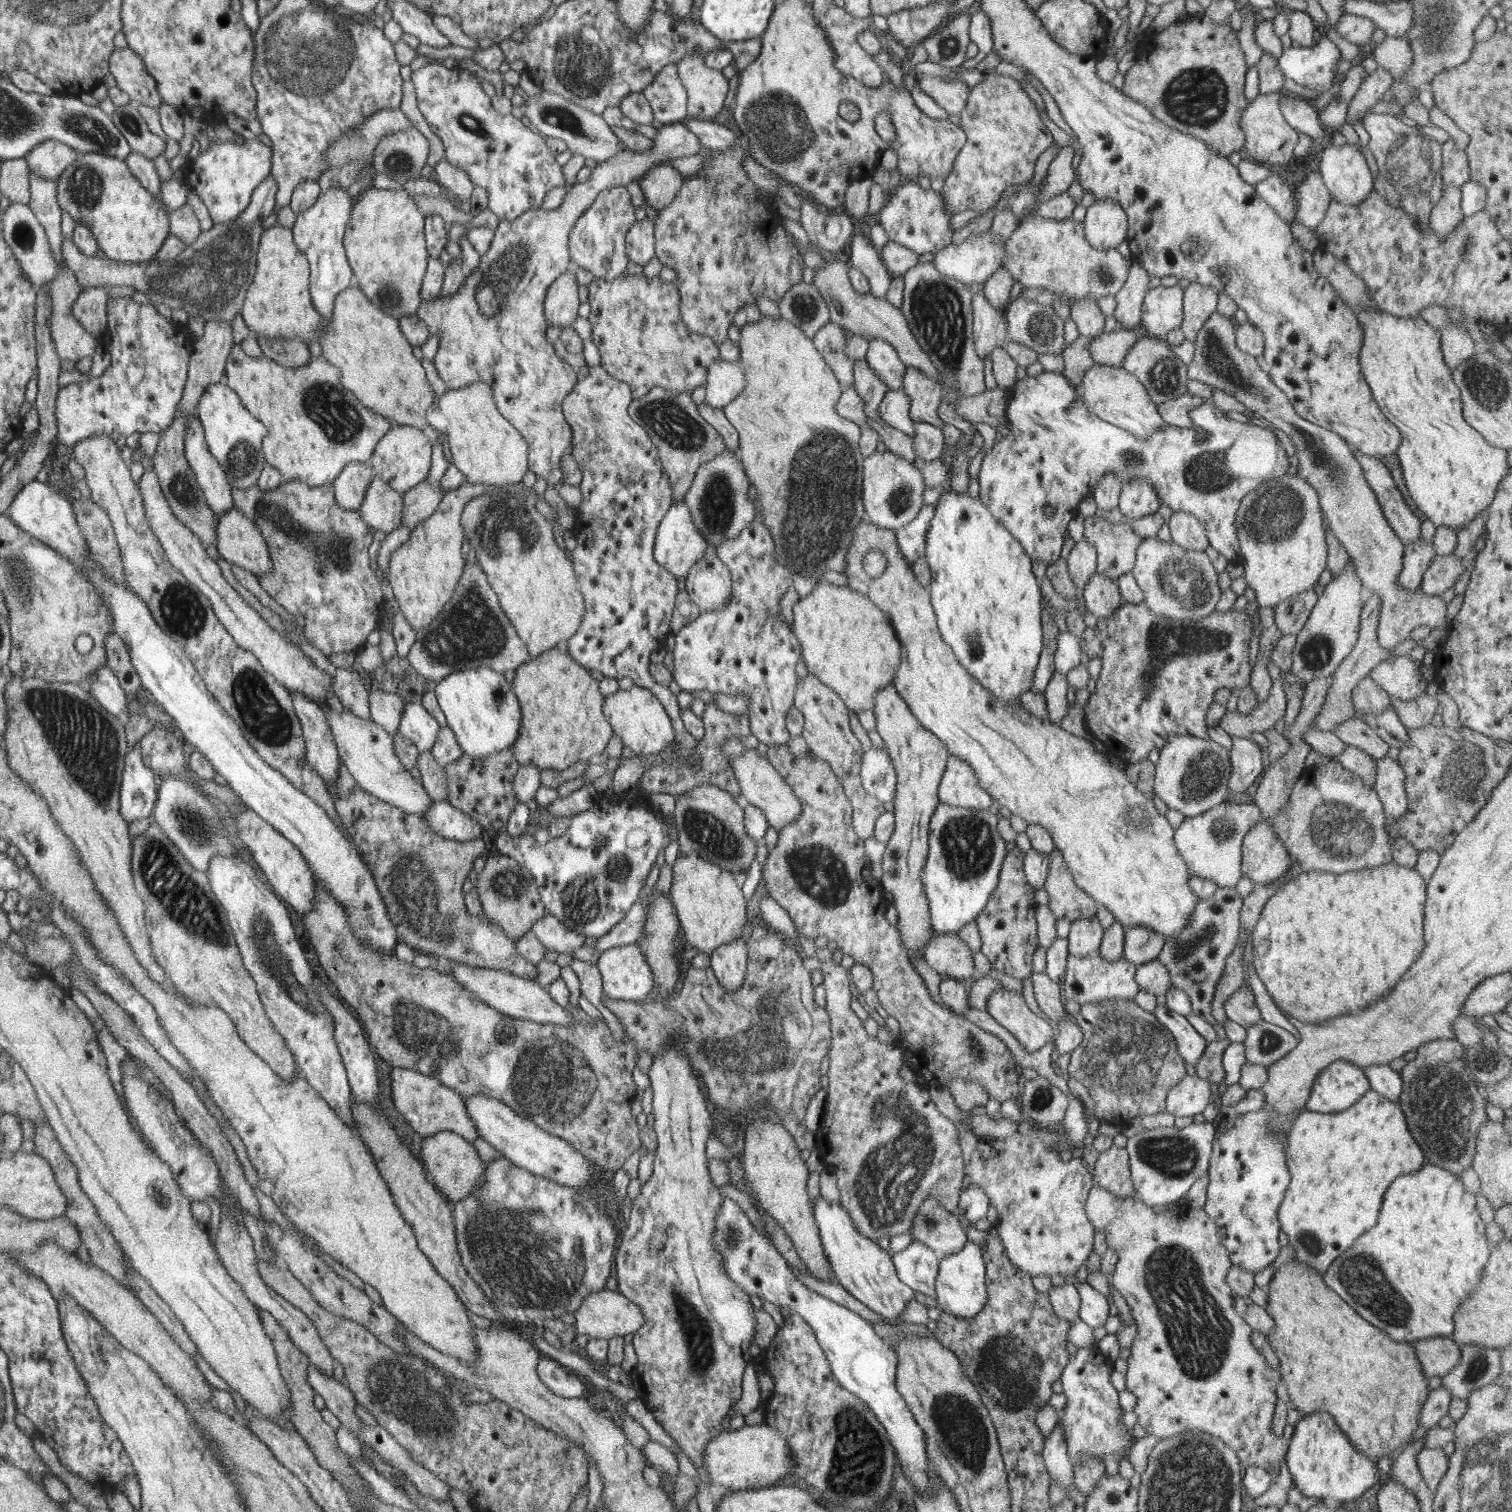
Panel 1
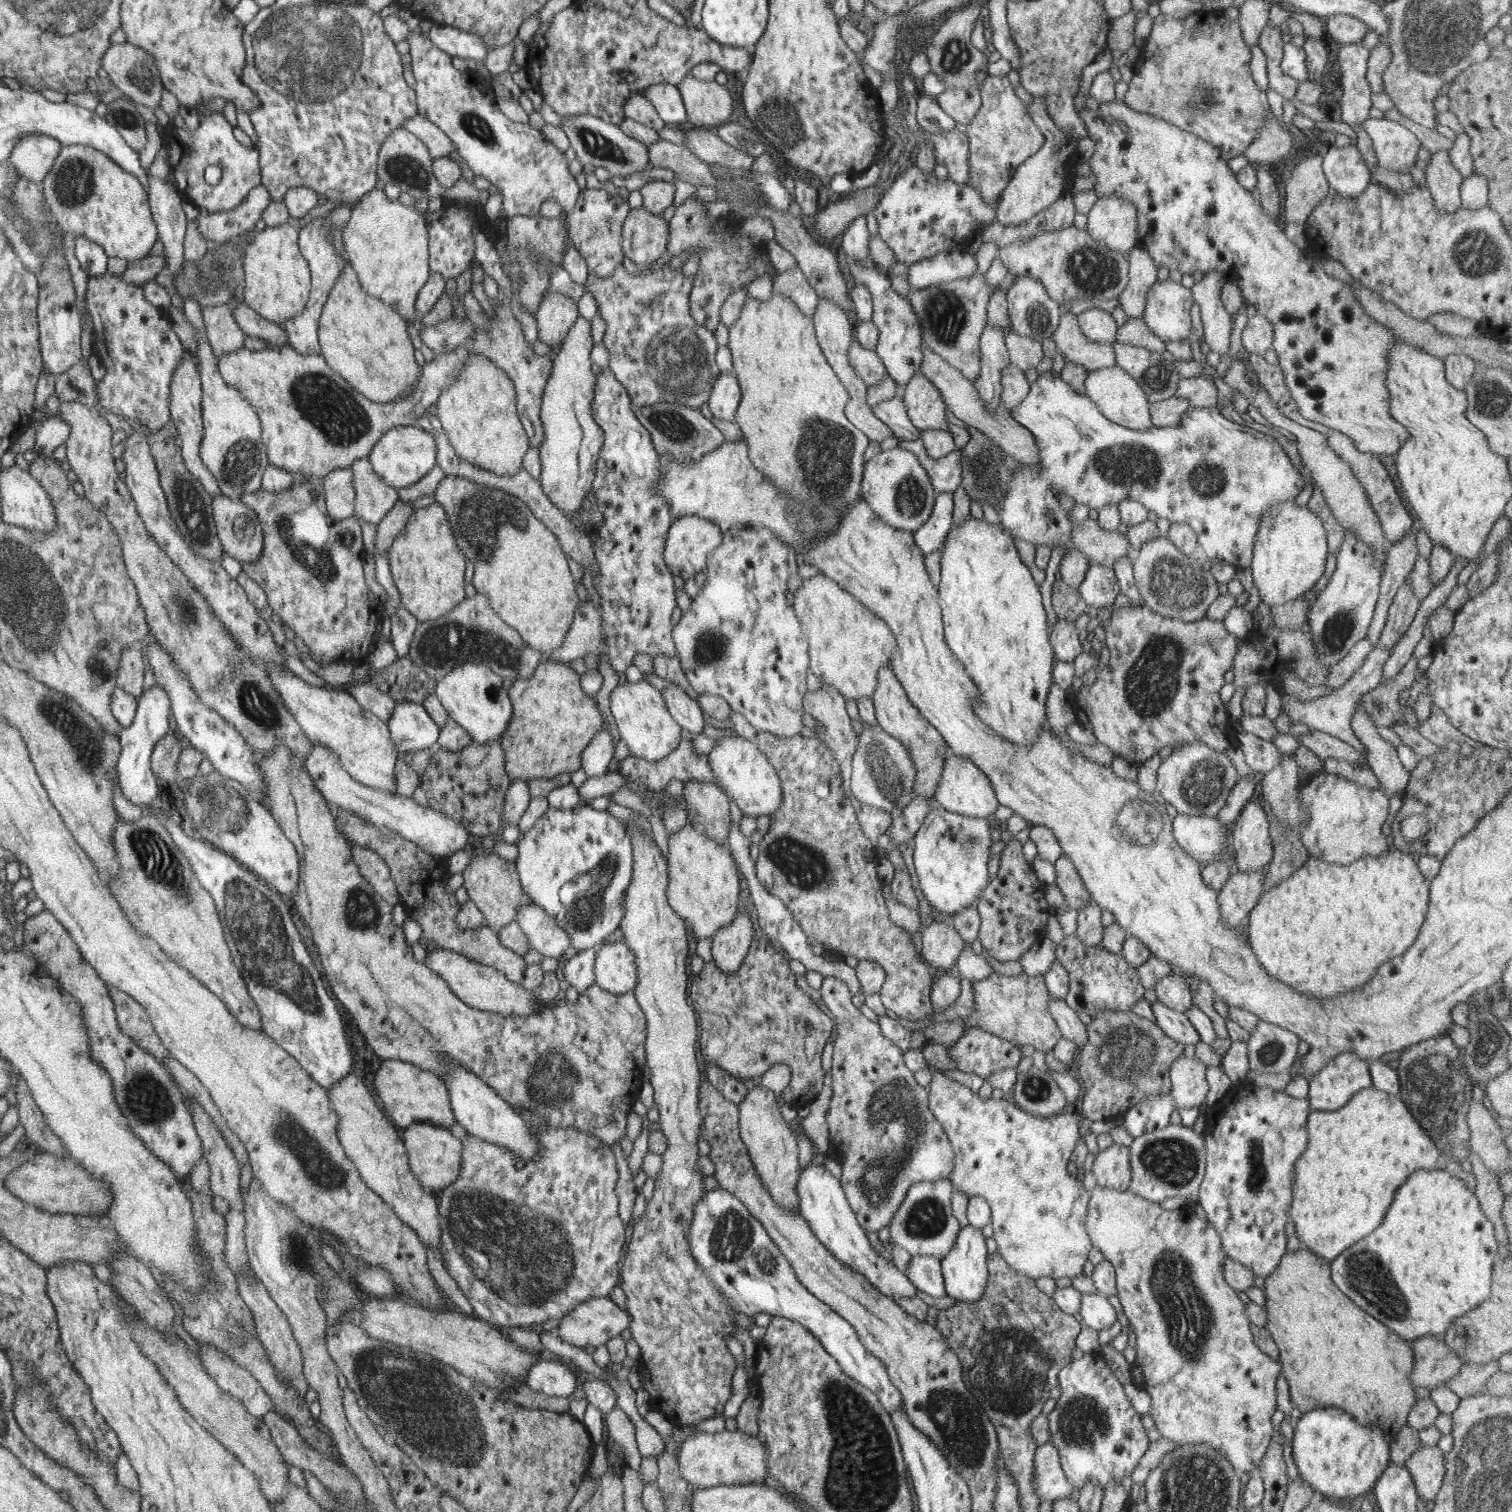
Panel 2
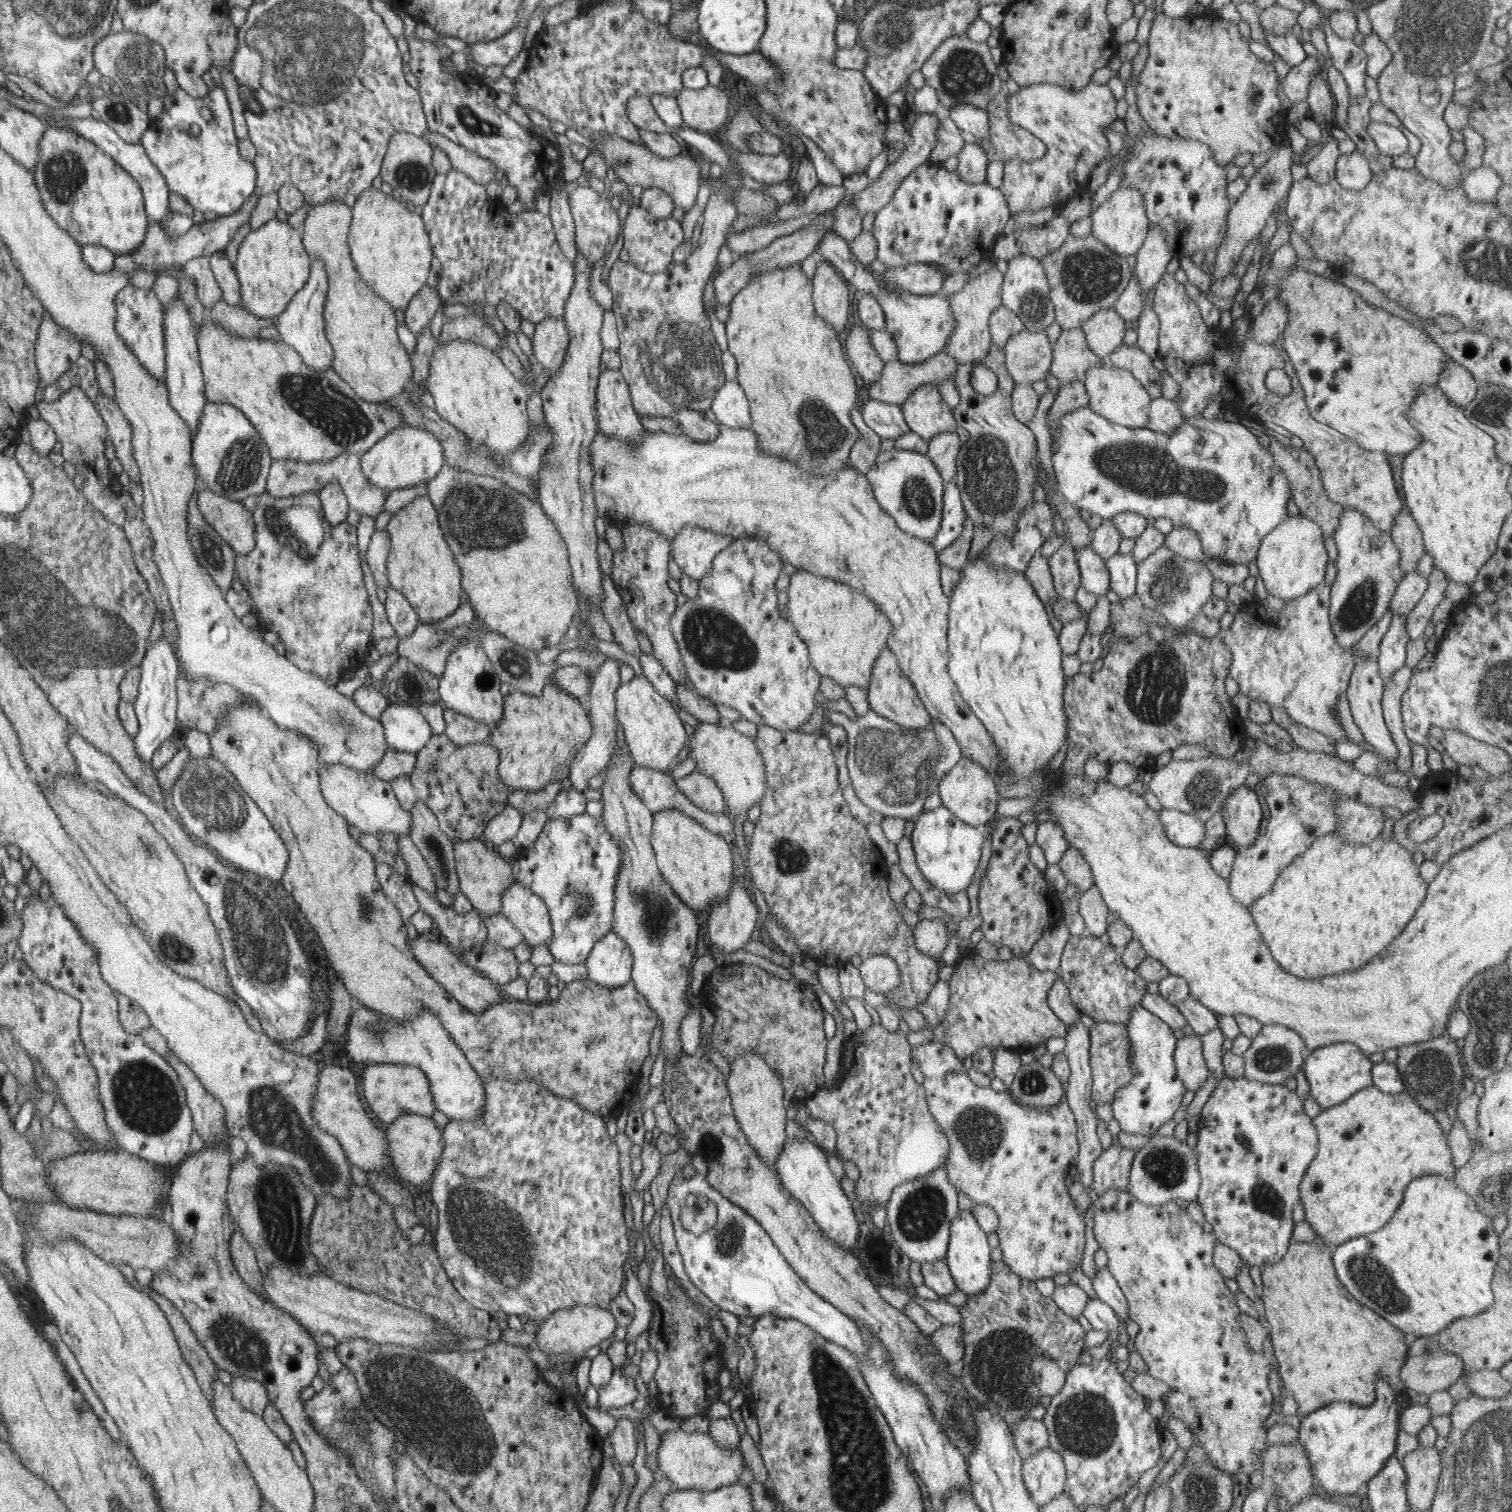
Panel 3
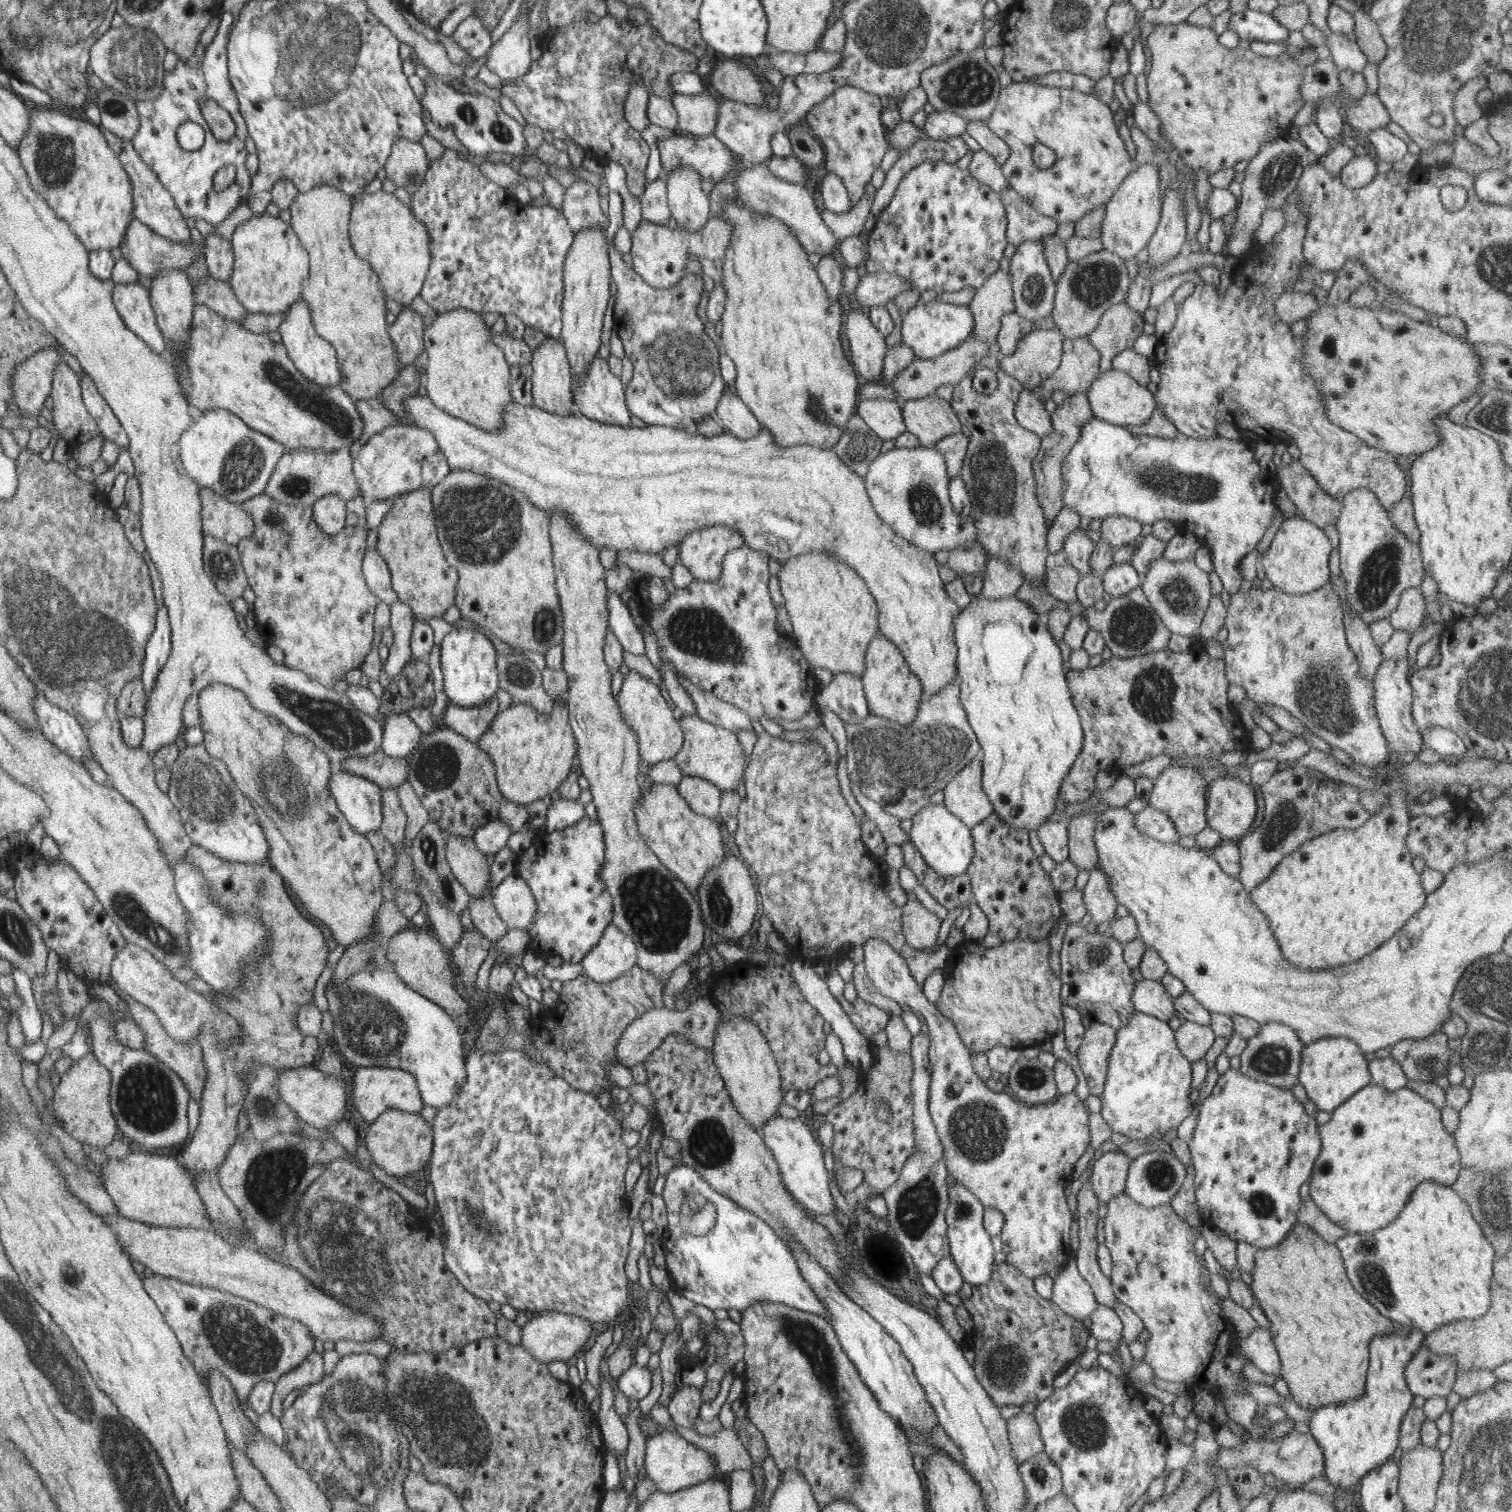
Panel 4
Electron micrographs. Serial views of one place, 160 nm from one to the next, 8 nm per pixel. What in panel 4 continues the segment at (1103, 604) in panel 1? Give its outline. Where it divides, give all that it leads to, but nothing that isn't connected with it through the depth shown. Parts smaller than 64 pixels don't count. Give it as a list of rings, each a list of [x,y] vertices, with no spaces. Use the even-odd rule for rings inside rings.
[[[1074,529],[1063,539],[1062,551],[1079,575],[1093,573],[1088,564],[1094,544],[1081,529]]]

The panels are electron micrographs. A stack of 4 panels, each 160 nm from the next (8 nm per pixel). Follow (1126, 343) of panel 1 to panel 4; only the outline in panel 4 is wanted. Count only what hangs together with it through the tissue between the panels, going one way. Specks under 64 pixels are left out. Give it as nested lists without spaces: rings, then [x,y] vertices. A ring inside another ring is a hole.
[[[1087,337],[1064,338],[1059,367],[1050,375],[1048,382],[1029,391],[1041,403],[1042,399],[1050,398],[1055,390],[1066,394],[1086,393],[1099,372],[1097,353]]]

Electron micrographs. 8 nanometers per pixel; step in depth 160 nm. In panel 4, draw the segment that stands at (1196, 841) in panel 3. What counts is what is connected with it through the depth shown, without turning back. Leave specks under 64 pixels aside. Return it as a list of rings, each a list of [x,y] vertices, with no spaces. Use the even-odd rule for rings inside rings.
[[[1147,805],[1134,814],[1133,826],[1147,837],[1161,843],[1175,843],[1179,840],[1173,823],[1164,812]]]

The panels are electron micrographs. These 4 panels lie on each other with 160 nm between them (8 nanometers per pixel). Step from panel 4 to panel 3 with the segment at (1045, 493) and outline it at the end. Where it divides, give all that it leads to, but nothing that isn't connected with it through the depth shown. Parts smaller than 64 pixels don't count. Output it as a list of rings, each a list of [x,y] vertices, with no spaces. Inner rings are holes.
[[[1074,380],[1067,384],[1060,384],[1054,397],[1054,402],[1046,414],[1046,424],[1050,428],[1058,426],[1058,420],[1076,408],[1081,408],[1088,404],[1088,396],[1081,380]]]

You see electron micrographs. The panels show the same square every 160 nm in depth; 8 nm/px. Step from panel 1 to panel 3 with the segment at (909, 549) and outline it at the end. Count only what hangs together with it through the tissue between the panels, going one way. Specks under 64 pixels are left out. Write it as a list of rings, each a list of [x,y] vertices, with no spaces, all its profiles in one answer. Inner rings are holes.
[[[953,481],[945,483],[941,502],[941,522],[933,540],[930,541],[937,553],[947,548],[947,545],[960,535],[963,521],[966,519],[958,488]]]

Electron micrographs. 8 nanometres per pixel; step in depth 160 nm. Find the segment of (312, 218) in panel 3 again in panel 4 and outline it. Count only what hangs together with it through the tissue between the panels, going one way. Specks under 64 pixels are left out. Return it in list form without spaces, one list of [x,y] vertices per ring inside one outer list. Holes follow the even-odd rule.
[[[321,183],[312,190],[298,192],[288,209],[289,225],[308,252],[308,278],[299,300],[311,309],[316,332],[336,349],[336,362],[342,375],[338,387],[356,402],[380,394],[403,366],[397,361],[395,345],[387,336],[379,277],[367,261],[356,256],[349,244],[349,208],[352,208],[349,195]]]

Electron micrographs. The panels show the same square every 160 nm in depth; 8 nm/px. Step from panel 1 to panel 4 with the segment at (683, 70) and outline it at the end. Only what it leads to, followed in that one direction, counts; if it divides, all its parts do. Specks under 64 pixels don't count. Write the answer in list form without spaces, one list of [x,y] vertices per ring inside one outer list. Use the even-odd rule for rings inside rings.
[[[673,94],[669,99],[676,112],[677,132],[695,137],[712,134],[719,104],[709,94]]]

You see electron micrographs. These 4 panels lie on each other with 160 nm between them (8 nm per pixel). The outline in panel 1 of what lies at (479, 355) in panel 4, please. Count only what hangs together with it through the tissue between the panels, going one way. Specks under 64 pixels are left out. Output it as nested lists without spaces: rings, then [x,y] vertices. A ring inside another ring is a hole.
[[[477,381],[467,387],[446,390],[436,403],[439,412],[447,420],[447,446],[452,456],[454,467],[463,474],[466,482],[483,483],[489,486],[503,486],[503,484],[515,484],[521,482],[528,467],[528,446],[520,432],[501,416],[496,407],[496,399],[492,388],[484,382]]]

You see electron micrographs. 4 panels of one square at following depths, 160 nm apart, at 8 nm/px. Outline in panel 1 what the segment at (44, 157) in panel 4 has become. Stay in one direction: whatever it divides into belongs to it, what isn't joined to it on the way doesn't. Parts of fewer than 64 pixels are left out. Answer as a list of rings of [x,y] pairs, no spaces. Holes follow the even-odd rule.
[[[99,153],[77,154],[75,162],[57,179],[56,200],[75,223],[87,226],[106,260],[141,263],[152,261],[169,236],[169,221],[161,197],[148,192],[121,159]]]

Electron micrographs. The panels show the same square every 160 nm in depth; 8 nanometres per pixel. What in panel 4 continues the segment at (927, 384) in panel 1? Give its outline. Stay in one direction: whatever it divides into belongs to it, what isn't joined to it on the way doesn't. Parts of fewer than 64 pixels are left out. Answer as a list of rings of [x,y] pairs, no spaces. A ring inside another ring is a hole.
[[[934,393],[903,401],[900,409],[906,431],[917,438],[921,447],[933,447],[941,438],[961,433],[962,424],[950,403]]]

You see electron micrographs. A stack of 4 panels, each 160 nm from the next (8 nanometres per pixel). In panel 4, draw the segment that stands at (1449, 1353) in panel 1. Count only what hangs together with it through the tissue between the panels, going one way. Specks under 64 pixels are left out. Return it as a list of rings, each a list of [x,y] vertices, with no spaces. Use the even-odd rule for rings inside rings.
[[[1422,1343],[1406,1364],[1404,1377],[1409,1392],[1427,1399],[1431,1396],[1445,1398],[1452,1390],[1458,1371],[1452,1356],[1432,1353]]]

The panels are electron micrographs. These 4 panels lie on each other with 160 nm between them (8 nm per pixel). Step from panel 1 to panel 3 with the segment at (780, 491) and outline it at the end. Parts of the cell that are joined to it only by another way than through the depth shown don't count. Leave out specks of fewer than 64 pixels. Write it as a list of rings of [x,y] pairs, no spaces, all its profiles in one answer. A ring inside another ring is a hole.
[[[798,264],[787,266],[787,268],[773,268],[769,272],[755,273],[749,279],[749,284],[742,290],[739,290],[729,302],[729,315],[724,323],[724,327],[727,350],[732,354],[736,364],[735,381],[743,389],[744,395],[748,399],[748,409],[751,416],[750,429],[756,432],[757,444],[761,452],[764,452],[766,455],[783,456],[783,458],[797,460],[801,469],[810,472],[810,475],[829,475],[849,465],[849,449],[858,435],[857,429],[851,424],[849,415],[850,410],[856,404],[857,391],[860,384],[853,379],[849,371],[849,366],[847,366],[847,362],[843,358],[843,352],[841,352],[841,346],[839,345],[836,332],[828,322],[825,322],[815,312],[813,302],[811,302],[811,290],[811,281],[806,277],[805,273],[801,272]]]

